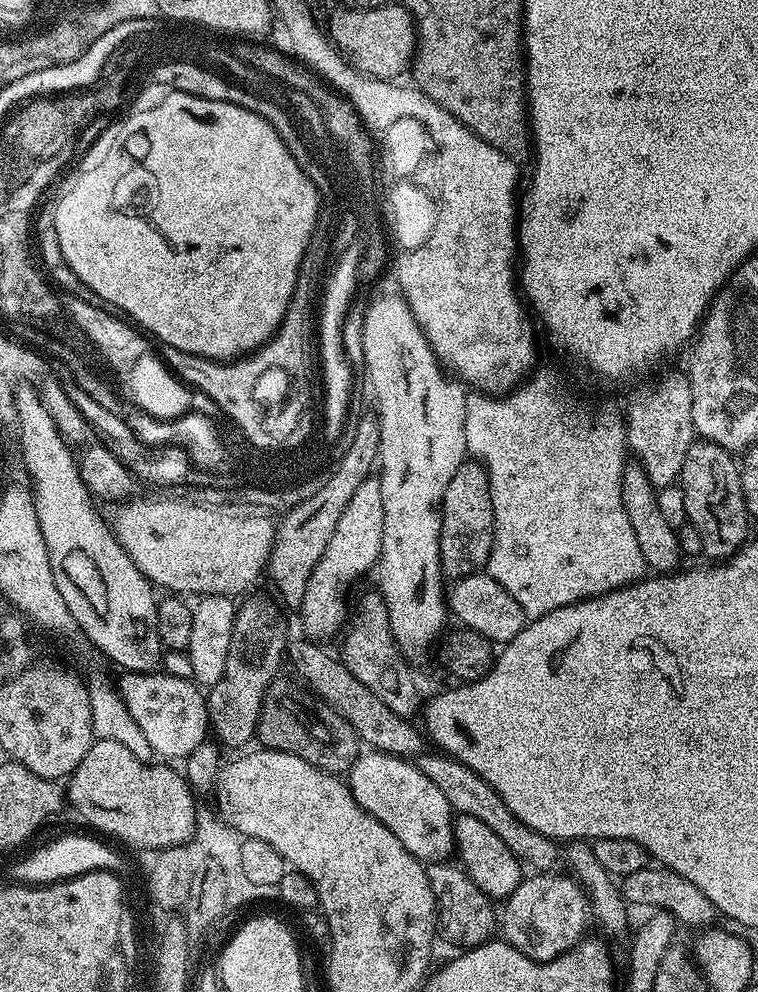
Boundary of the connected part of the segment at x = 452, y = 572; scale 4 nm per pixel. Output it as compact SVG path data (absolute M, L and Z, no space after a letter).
M465 459L450 486L446 486L444 501L440 504L440 570L449 581L477 575L487 565L492 549L492 523L494 514L488 503L488 471L484 465Z

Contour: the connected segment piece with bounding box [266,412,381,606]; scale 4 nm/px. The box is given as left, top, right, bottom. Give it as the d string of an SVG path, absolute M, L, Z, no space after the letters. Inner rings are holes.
M376 412L369 413L359 426L356 444L352 446L352 451L336 478L322 486L312 497L306 497L304 501L291 505L278 524L266 572L267 575L272 575L272 580L280 591L279 599L285 605L299 606L304 601L306 582L310 582L310 574L314 566L318 566L330 542L330 534L334 534L334 526L338 526L338 518L342 518L350 498L354 498L354 490L362 485L360 478L369 479L373 475L368 465L377 467L378 462L374 461L372 456L380 459L380 417Z

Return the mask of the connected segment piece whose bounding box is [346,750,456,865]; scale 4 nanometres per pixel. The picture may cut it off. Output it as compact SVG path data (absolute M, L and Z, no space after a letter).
M368 750L352 765L346 783L358 806L378 818L378 822L382 822L414 858L429 865L447 861L451 857L448 855L453 855L456 847L452 833L454 811L442 790L430 782L415 763L412 765L407 759L389 756L387 752Z

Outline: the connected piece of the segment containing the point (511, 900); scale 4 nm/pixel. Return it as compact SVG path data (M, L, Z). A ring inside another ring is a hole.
M529 875L503 901L503 939L508 939L522 955L529 956L529 961L543 962L558 958L563 952L568 952L579 944L585 935L586 928L581 923L583 904L576 892L577 881L571 875L562 875Z

